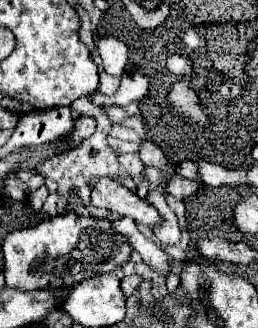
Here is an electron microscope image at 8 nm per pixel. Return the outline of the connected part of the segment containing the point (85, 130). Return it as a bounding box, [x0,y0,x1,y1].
[69,118,95,144]

